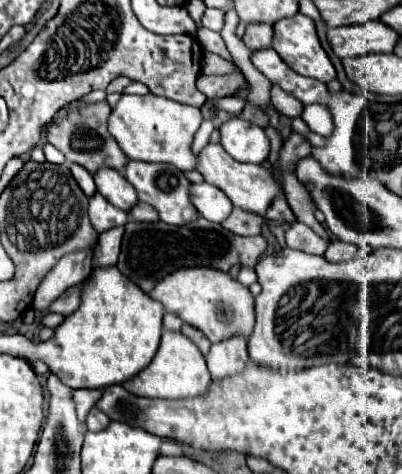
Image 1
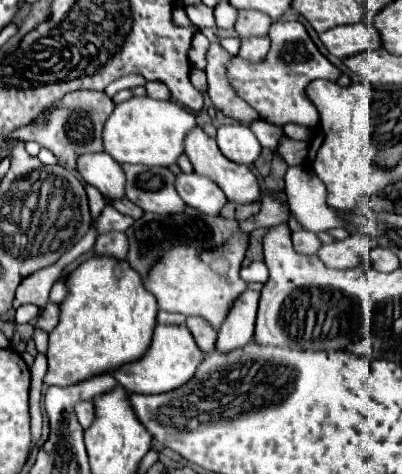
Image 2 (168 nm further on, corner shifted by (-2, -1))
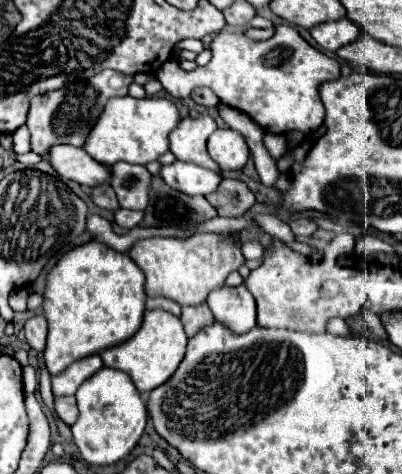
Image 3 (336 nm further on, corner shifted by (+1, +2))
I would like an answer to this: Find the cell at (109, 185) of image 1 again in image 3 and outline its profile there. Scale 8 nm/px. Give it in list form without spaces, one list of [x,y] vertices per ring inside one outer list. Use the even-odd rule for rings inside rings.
[[[57,144],[49,150],[49,162],[61,178],[75,180],[89,188],[105,184],[111,178],[111,170],[105,164],[91,158],[83,148]]]

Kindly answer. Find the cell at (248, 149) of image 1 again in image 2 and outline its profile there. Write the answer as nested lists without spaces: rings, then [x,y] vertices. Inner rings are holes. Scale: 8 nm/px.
[[[240,123],[218,127],[216,141],[222,155],[230,161],[236,161],[238,165],[252,165],[262,151],[262,145],[250,127],[244,127]]]

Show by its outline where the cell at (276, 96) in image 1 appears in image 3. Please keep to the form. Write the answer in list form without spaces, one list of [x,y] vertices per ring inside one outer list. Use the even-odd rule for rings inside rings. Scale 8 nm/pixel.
[[[275,26],[273,38],[265,42],[245,40],[243,32],[221,32],[211,42],[211,50],[213,58],[209,64],[193,72],[185,72],[175,58],[167,60],[157,72],[157,80],[173,98],[189,98],[195,88],[211,88],[223,104],[249,114],[273,134],[289,130],[313,132],[323,124],[325,108],[317,90],[323,82],[339,78],[339,62],[309,46],[293,26]]]

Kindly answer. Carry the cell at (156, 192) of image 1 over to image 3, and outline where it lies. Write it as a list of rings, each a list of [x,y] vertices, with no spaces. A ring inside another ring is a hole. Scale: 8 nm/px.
[[[117,162],[111,166],[111,186],[119,198],[121,208],[145,210],[149,204],[153,176],[145,166]]]

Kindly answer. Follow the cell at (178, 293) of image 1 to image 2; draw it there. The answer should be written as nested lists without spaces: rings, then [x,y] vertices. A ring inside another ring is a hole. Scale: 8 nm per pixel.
[[[266,193],[262,197],[262,209],[258,211],[258,215],[240,223],[240,231],[236,231],[236,235],[232,235],[232,239],[228,239],[224,247],[212,251],[196,251],[194,247],[172,247],[164,251],[164,255],[160,255],[160,259],[156,261],[156,267],[148,271],[148,279],[144,279],[144,285],[156,297],[162,311],[182,313],[186,317],[198,315],[204,317],[214,329],[220,329],[232,303],[246,289],[246,283],[240,279],[238,271],[248,249],[250,233],[260,225],[274,227],[284,219],[288,219],[288,211],[284,209],[284,205],[278,203],[270,193]]]

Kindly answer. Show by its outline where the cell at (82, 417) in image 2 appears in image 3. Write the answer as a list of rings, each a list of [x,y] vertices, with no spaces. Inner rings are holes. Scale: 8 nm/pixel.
[[[75,396],[55,398],[55,408],[57,408],[59,418],[61,418],[63,422],[67,422],[69,426],[73,426],[73,422],[77,422],[79,408],[77,408],[77,400],[75,400]]]

